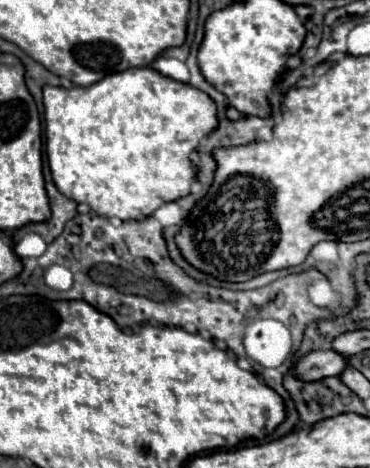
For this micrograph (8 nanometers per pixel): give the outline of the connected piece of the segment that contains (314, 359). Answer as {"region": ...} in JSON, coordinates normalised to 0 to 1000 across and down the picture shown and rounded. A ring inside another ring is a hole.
{"region":[[[900,746],[841,750],[803,776],[797,801],[819,814],[857,814],[889,801],[922,801],[938,780],[943,780],[943,767],[922,763],[922,754]]]}

